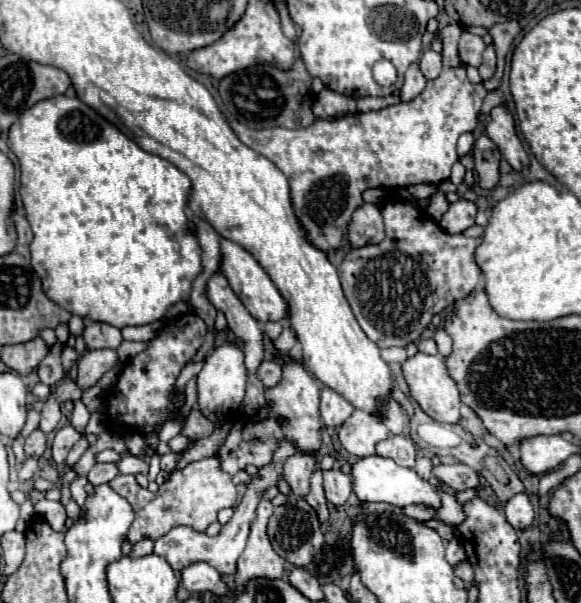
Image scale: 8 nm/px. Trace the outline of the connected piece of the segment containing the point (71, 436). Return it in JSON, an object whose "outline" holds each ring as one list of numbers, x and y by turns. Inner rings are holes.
{"outline":[[66,425,66,427,62,427,62,429,56,431,54,443,52,443,52,457,54,457,56,465,62,465,62,463,64,463,70,447,72,447,80,437,82,437,82,435,80,435,74,427,70,427,70,425]]}

